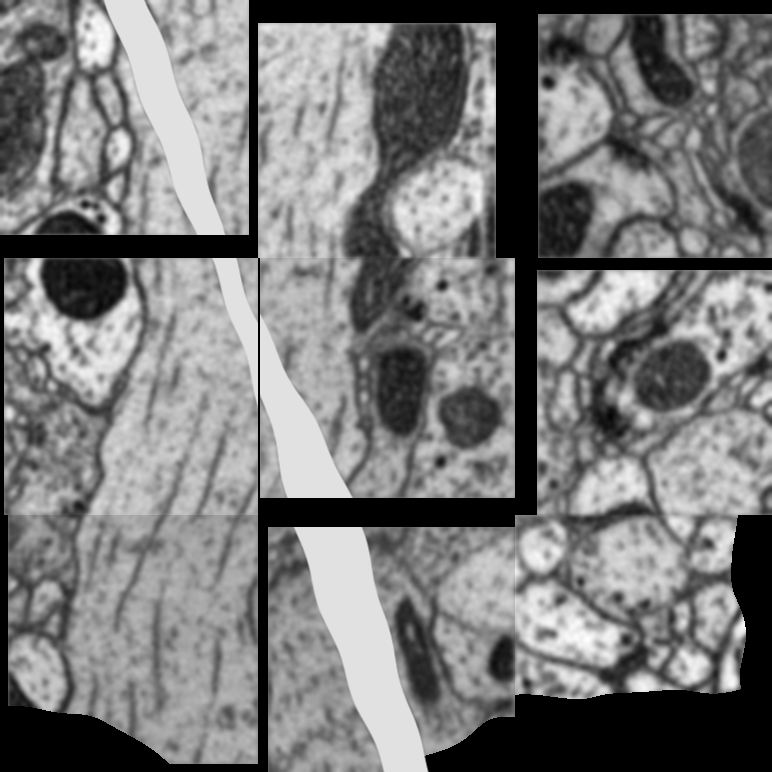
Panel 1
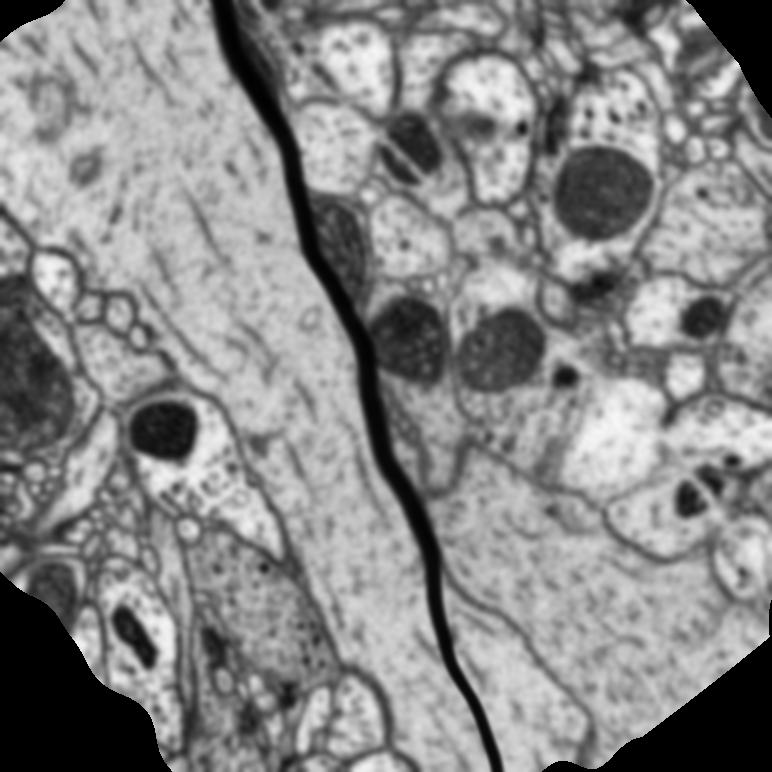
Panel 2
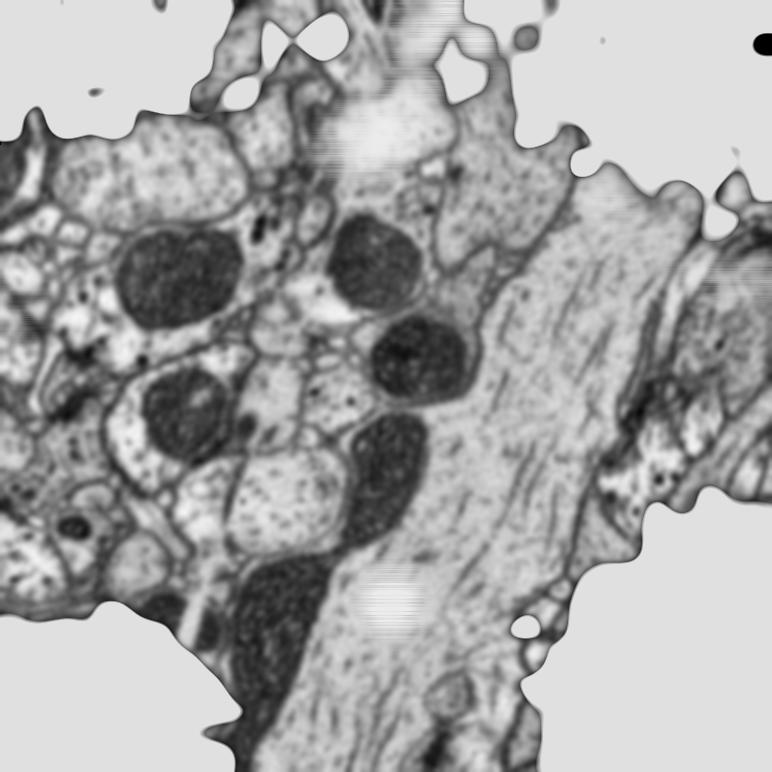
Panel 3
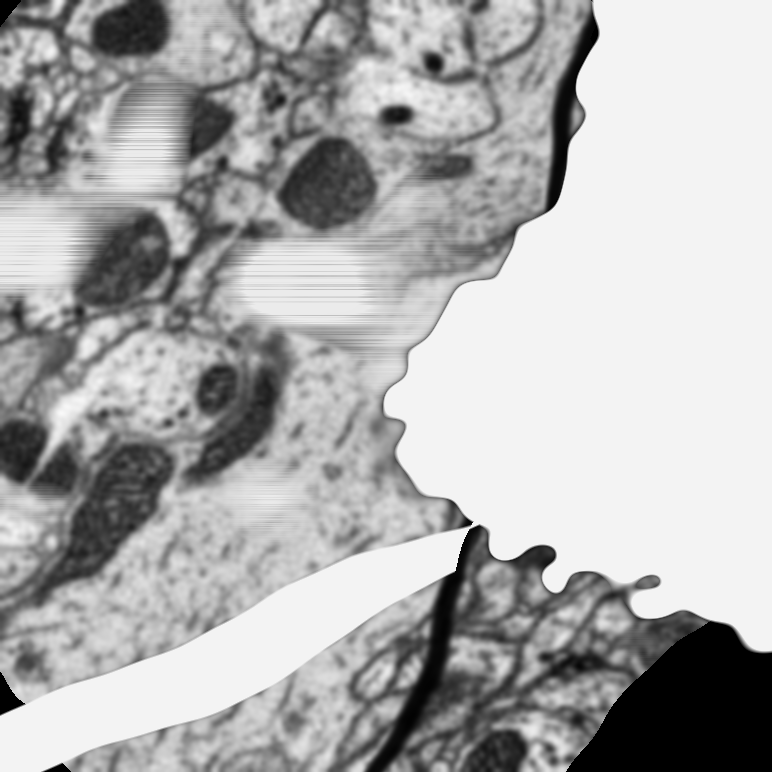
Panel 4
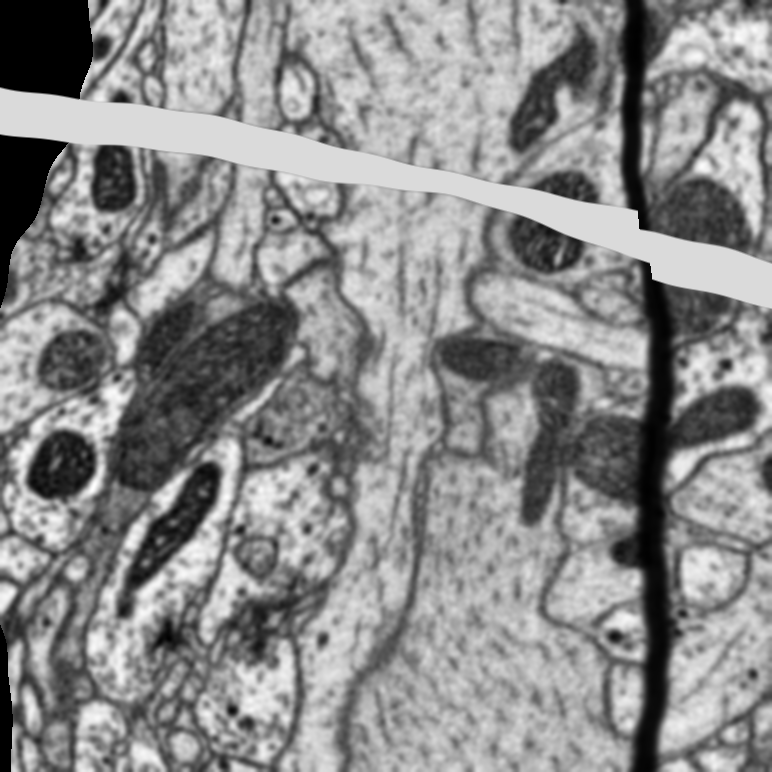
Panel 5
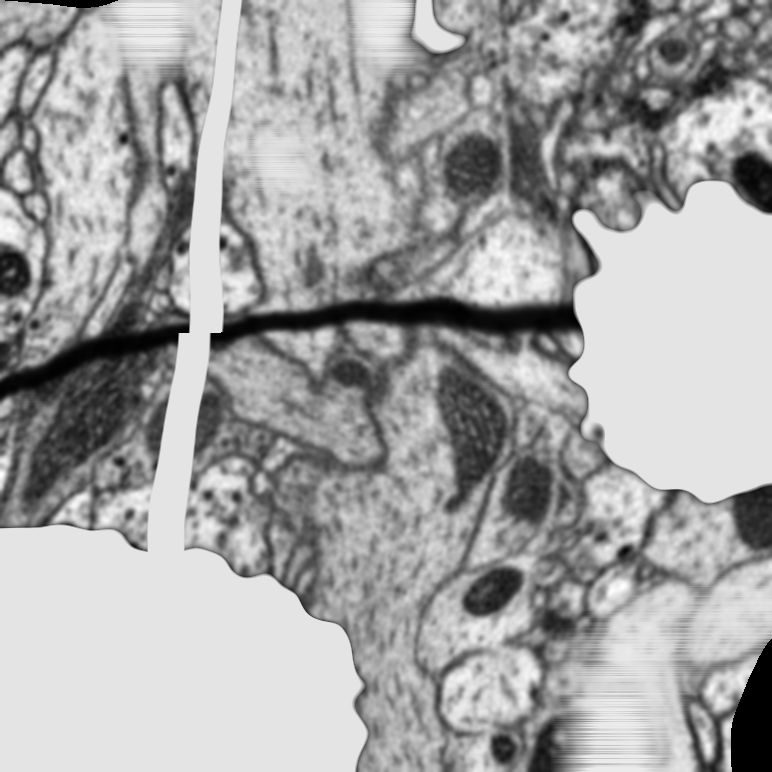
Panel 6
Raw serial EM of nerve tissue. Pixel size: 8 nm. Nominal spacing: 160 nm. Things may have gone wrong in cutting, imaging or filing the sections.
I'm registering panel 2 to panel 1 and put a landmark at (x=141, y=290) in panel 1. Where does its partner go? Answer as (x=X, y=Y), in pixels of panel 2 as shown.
(x=212, y=402)

